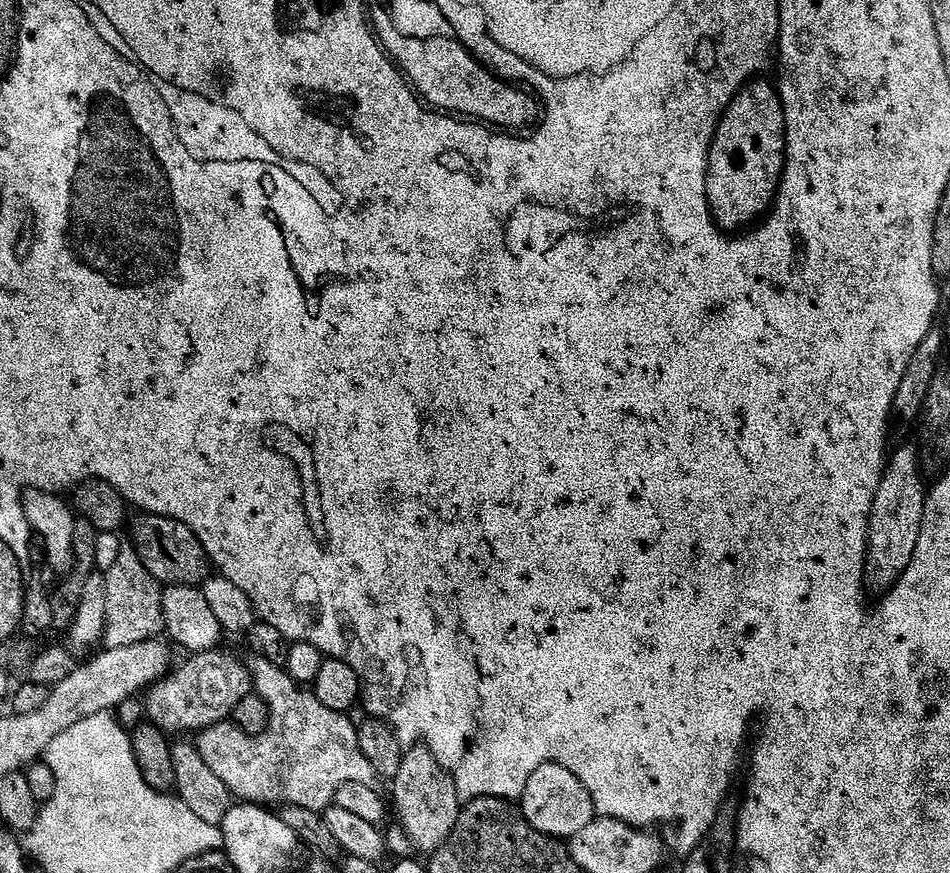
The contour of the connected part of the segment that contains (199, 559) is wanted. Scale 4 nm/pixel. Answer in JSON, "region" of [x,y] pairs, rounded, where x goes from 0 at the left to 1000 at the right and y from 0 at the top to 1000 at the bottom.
{"region":[[[147,589],[144,592],[139,600],[137,622],[157,658],[173,671],[209,670],[216,663],[221,646],[214,628],[206,620],[206,615],[198,608],[198,604],[186,596],[177,596],[174,591]]]}

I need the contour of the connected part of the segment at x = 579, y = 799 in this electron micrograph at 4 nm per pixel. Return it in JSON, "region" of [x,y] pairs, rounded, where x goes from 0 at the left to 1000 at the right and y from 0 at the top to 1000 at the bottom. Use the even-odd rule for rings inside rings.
{"region":[[[572,875],[558,887],[552,901],[552,911],[545,918],[546,929],[557,947],[571,956],[594,964],[607,958],[617,946],[628,938],[627,926],[623,922],[618,905],[604,887],[586,875]]]}

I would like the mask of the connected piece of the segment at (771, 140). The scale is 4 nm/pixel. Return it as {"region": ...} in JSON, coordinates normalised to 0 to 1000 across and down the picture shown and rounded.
{"region":[[[804,89],[793,90],[785,103],[778,105],[768,117],[754,143],[754,152],[749,155],[749,168],[745,172],[745,241],[749,244],[751,253],[762,263],[783,263],[788,260],[786,257],[791,252],[799,253],[812,239],[817,221],[821,218],[821,203],[825,199],[825,167],[821,159],[825,144],[825,124],[821,119],[818,97],[807,96],[800,90]]]}

